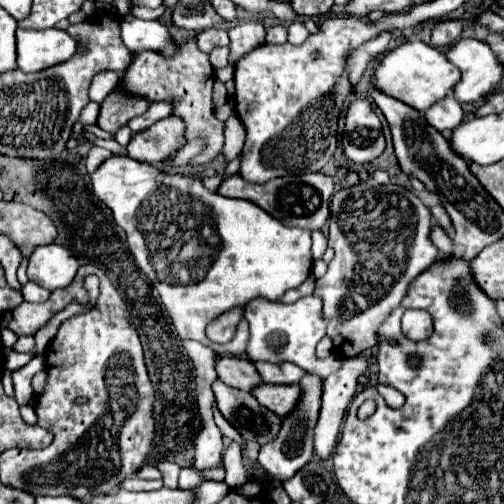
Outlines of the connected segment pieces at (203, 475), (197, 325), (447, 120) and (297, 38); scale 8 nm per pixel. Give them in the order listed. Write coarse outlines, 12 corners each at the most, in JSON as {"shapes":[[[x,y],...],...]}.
{"shapes":[[[183,467],[181,489],[193,489],[205,481],[223,481],[225,467]],[[111,155],[93,193],[181,339],[311,273],[311,231]],[[445,95],[423,115],[437,131],[455,129],[463,109]],[[301,21],[289,25],[287,41],[301,45],[309,37],[309,29]]]}

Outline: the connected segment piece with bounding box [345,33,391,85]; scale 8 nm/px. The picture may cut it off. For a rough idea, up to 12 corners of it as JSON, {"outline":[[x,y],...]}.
{"outline":[[383,33],[347,53],[345,73],[355,85],[367,65],[387,51]]}

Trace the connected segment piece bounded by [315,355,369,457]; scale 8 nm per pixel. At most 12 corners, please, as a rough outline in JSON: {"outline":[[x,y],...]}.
{"outline":[[365,357],[341,359],[323,381],[315,453],[329,457],[347,405],[367,371]]}

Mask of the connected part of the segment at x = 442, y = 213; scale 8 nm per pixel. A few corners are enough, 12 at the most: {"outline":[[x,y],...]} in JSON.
{"outline":[[441,205],[431,207],[435,223],[453,237],[453,225]]}

